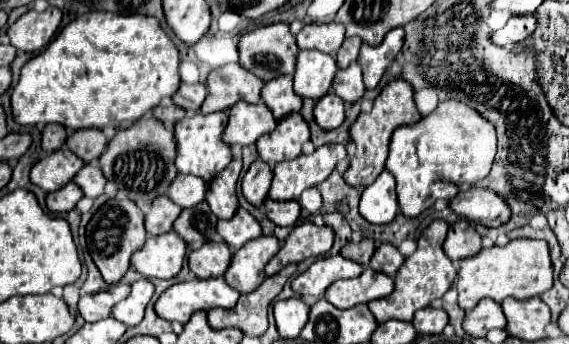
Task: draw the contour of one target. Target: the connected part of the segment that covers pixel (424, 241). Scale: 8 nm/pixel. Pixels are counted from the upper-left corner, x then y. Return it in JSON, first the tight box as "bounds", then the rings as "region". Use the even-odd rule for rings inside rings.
{"bounds":[368,220,456,324],"region":[[[434,220],[418,238],[418,248],[412,256],[408,256],[404,260],[404,264],[400,266],[400,270],[396,272],[396,286],[394,286],[394,292],[386,298],[380,298],[380,300],[372,300],[368,302],[368,308],[370,312],[374,314],[374,318],[378,320],[378,324],[390,320],[390,318],[396,318],[396,320],[412,320],[414,312],[424,308],[424,306],[432,306],[434,302],[438,302],[444,292],[454,284],[456,280],[456,266],[448,260],[448,256],[444,254],[442,250],[442,242],[446,238],[446,232],[448,232],[448,224],[444,220]]]}

